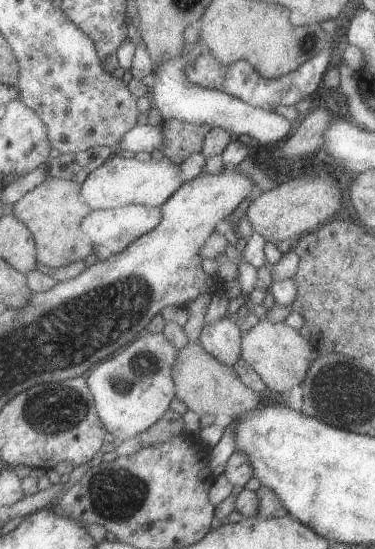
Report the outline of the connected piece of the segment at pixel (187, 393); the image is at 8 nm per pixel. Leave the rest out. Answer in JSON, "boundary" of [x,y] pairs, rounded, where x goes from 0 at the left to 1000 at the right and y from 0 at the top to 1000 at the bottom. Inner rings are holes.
{"boundary":[[[501,623],[475,638],[467,661],[456,668],[456,689],[464,696],[464,723],[485,730],[499,747],[528,758],[603,756],[621,763],[693,738],[688,716],[653,705],[632,690],[616,667],[584,661],[568,647],[549,643],[528,623]]]}

